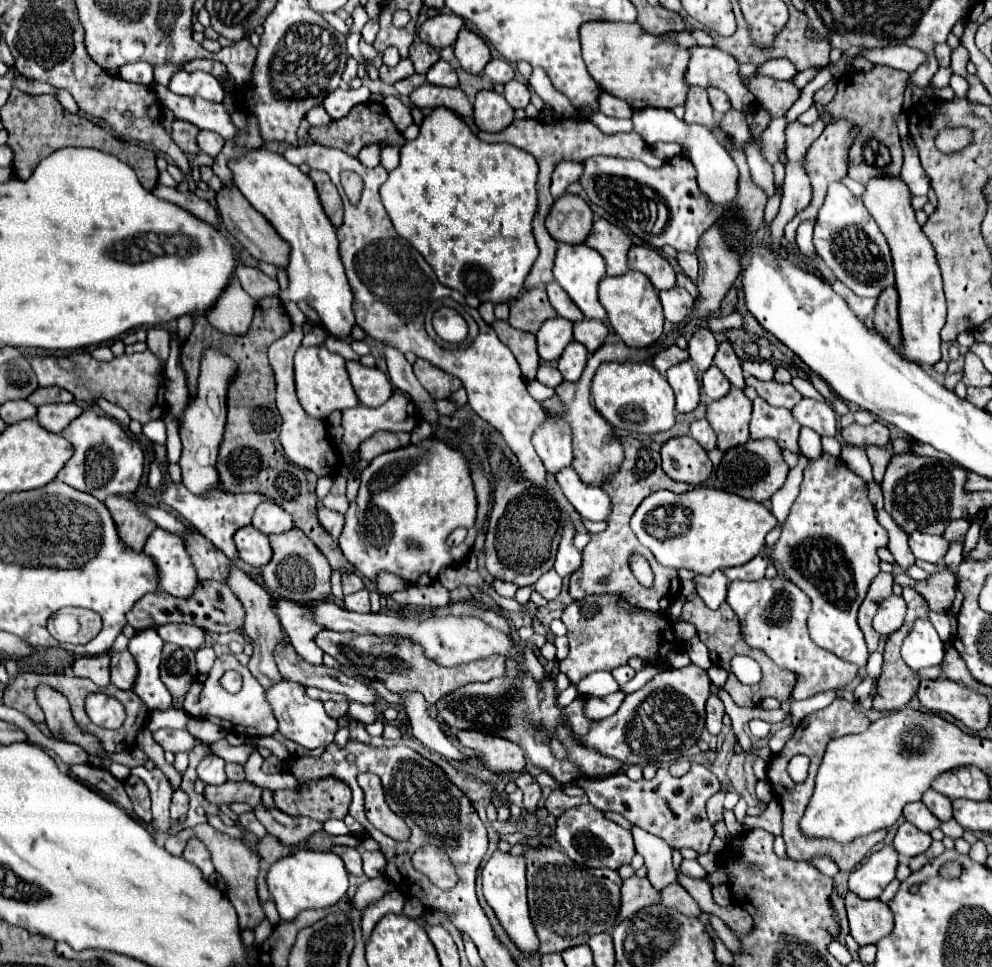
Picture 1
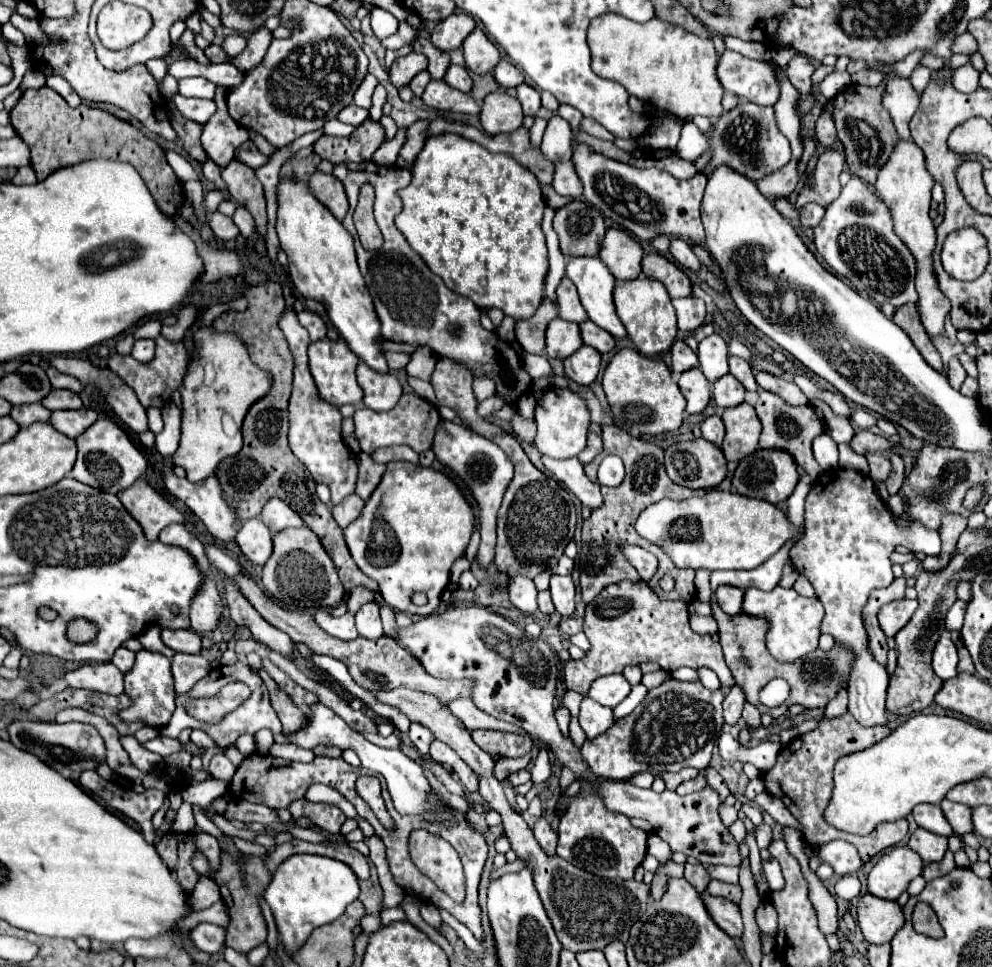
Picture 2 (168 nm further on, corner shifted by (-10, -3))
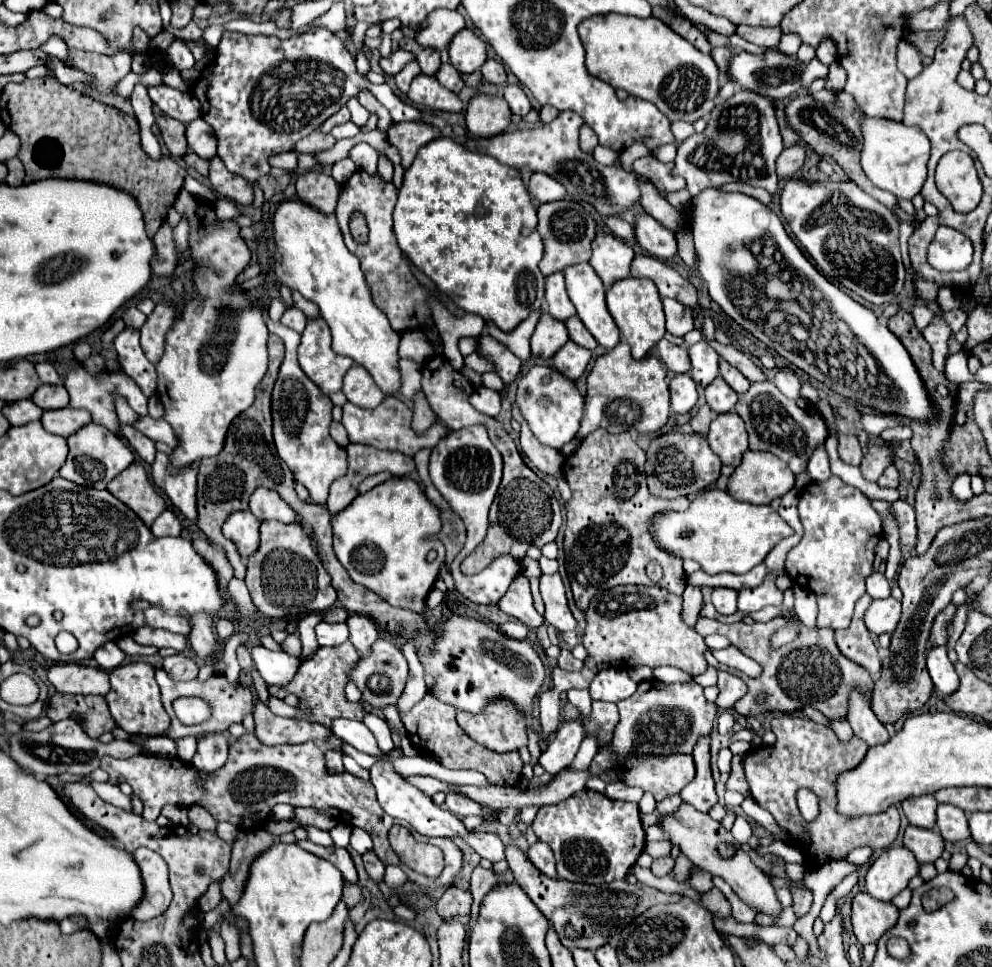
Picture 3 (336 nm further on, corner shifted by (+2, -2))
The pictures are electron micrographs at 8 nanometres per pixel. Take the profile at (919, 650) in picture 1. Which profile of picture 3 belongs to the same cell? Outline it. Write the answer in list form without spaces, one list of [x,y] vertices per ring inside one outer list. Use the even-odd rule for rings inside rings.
[[[943,645],[939,647],[931,647],[927,653],[927,669],[929,675],[935,683],[935,689],[941,691],[943,695],[953,693],[959,687],[959,677],[953,669],[953,663],[947,657],[947,651]]]

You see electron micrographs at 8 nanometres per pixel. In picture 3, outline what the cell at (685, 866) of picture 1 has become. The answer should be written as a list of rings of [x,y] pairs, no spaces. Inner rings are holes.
[[[713,877],[713,885],[715,885],[717,889],[721,889],[721,893],[731,901],[733,917],[735,917],[737,921],[743,923],[754,921],[755,915],[757,915],[757,909],[751,907],[751,905],[747,905],[747,903],[745,903],[745,901],[731,889],[731,885],[729,885],[725,879],[721,879],[721,877]]]

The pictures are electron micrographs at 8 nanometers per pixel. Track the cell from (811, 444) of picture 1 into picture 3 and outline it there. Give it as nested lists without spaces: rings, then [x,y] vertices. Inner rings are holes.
[[[825,445],[815,447],[815,451],[809,457],[807,471],[809,471],[813,481],[823,481],[823,479],[827,479],[831,475],[831,471],[829,471],[829,457],[827,457],[827,451],[825,451]]]

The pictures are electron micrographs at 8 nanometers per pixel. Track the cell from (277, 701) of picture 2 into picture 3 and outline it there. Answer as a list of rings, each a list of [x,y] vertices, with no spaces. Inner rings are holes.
[[[257,701],[253,717],[255,737],[259,737],[259,741],[265,745],[295,745],[305,741],[329,741],[333,737],[333,733],[321,723],[273,715],[263,701]]]

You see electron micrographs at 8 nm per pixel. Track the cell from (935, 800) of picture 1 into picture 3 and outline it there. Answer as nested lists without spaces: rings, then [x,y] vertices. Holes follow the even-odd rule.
[[[939,805],[937,807],[937,829],[945,841],[963,841],[967,839],[969,827],[967,827],[967,815],[955,807],[955,805]]]

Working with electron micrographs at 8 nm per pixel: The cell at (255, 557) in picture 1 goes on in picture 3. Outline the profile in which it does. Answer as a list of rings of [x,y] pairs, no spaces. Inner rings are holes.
[[[235,511],[223,525],[223,535],[235,543],[239,555],[247,559],[259,547],[259,525],[261,521],[251,511]]]

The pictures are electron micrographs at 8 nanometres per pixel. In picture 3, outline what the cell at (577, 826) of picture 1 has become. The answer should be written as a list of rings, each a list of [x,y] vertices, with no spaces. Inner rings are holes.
[[[591,789],[577,791],[557,805],[541,807],[535,815],[533,831],[537,839],[551,845],[559,877],[595,885],[623,879],[635,865],[645,845],[639,807],[635,803],[609,799],[607,795]]]

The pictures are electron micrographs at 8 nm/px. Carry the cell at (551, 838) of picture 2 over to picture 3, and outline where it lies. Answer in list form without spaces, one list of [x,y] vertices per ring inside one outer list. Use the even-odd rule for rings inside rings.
[[[535,841],[533,845],[529,845],[527,857],[531,859],[531,863],[535,863],[535,867],[537,867],[539,871],[545,871],[545,875],[557,877],[557,873],[555,873],[553,851],[551,851],[551,847],[549,847],[547,843],[543,843],[543,841]]]

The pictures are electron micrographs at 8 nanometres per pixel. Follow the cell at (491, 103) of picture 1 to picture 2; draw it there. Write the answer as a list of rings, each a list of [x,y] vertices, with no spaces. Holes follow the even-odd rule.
[[[489,94],[481,108],[481,126],[489,134],[513,132],[523,124],[523,112],[517,98],[509,94]]]

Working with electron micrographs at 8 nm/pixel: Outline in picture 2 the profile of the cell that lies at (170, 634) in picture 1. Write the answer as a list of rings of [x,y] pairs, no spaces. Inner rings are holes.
[[[163,628],[161,640],[165,646],[173,648],[175,652],[185,652],[185,654],[199,654],[201,652],[201,636],[195,634],[193,630]]]

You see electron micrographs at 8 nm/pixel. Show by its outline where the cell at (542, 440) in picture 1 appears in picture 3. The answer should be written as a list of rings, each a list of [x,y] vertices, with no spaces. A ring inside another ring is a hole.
[[[541,365],[531,367],[529,373],[523,375],[519,381],[515,403],[523,419],[527,421],[529,429],[533,431],[535,439],[545,447],[553,447],[559,451],[579,431],[579,423],[583,415],[583,397],[577,391],[575,383],[559,375],[559,371],[555,371],[553,367],[541,367]]]

